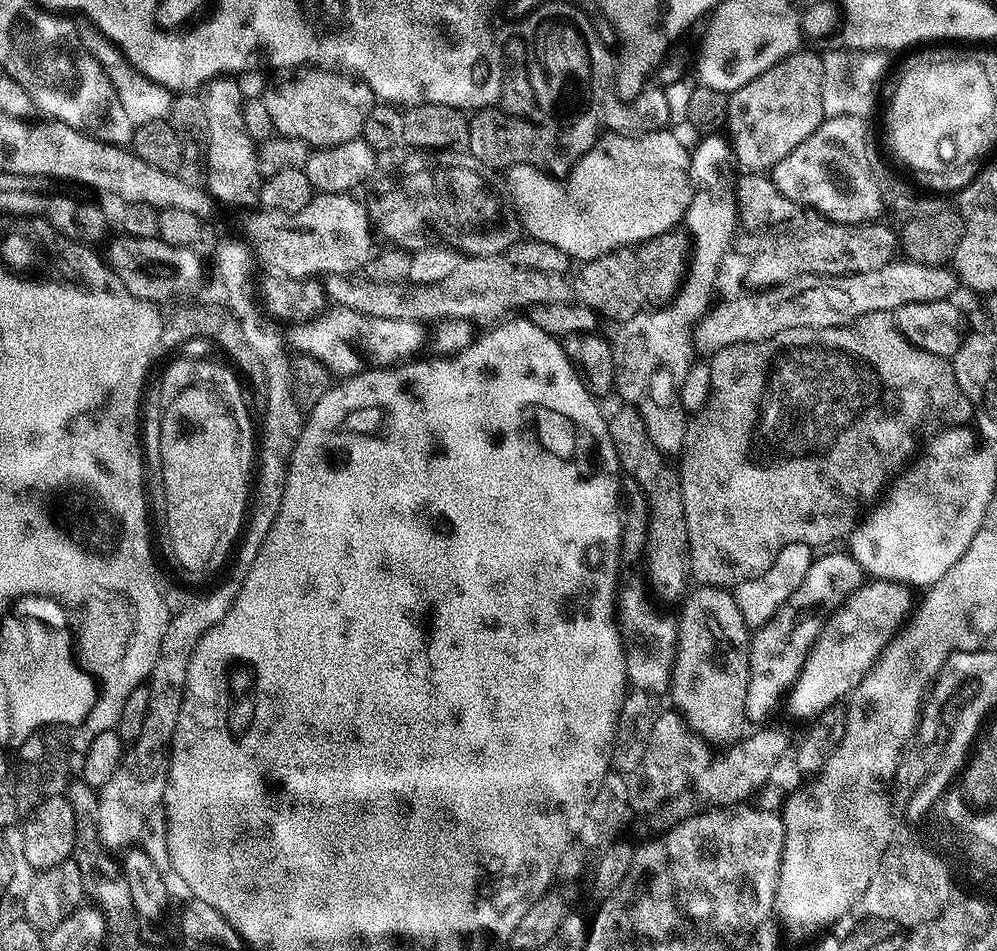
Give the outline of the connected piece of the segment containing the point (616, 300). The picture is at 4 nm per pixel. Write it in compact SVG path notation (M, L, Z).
M676 230L664 232L640 244L581 263L580 273L570 280L571 295L594 310L597 317L609 316L615 322L629 320L657 302L671 300L682 283L690 258L689 243L678 233Z

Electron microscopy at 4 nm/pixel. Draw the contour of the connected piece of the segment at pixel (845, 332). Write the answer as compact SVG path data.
M871 312L859 316L853 324L843 328L782 330L782 334L774 334L774 338L766 338L762 342L726 346L711 353L710 363L710 398L701 412L689 419L684 449L678 453L682 506L686 510L686 530L690 542L690 576L697 585L709 588L732 590L737 584L758 578L758 574L766 574L774 558L778 558L782 546L790 546L794 542L810 545L840 542L851 537L865 513L881 499L882 490L887 489L904 471L914 454L921 451L925 441L941 429L965 427L974 416L970 398L962 386L958 386L951 363L945 357L930 354L905 340L891 312Z

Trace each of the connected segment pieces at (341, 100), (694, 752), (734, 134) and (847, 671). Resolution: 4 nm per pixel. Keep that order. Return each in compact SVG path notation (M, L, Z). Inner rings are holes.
M305 66L295 69L291 74L280 74L277 80L269 83L264 91L263 101L267 113L270 114L272 131L277 136L298 138L313 149L338 146L342 142L350 142L360 136L362 126L366 122L366 114L377 104L375 94L361 80L335 70L325 70L319 66Z
M661 711L654 722L654 730L650 730L646 755L642 757L642 762L638 762L638 770L634 770L627 777L633 813L656 812L667 800L682 795L687 788L689 791L699 775L706 774L713 759L714 752L708 741L703 740L679 712Z
M801 50L779 60L770 70L758 74L746 86L728 98L727 139L732 145L734 160L752 174L767 173L794 146L806 142L814 130L826 119L822 110L821 53Z
M872 578L861 584L848 601L832 613L823 631L815 637L800 677L796 679L786 698L786 708L796 716L816 718L827 708L839 705L841 701L851 696L852 691L862 682L862 678L866 678L868 671L876 665L876 660L884 652L884 647L896 637L896 633L904 628L913 615L912 595L914 592L909 585L899 584L893 580Z

